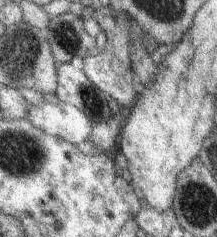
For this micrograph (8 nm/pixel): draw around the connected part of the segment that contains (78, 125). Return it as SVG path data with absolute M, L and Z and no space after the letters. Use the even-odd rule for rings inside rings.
M55 97L41 105L31 105L27 117L37 128L75 144L88 141L95 121L78 107Z

